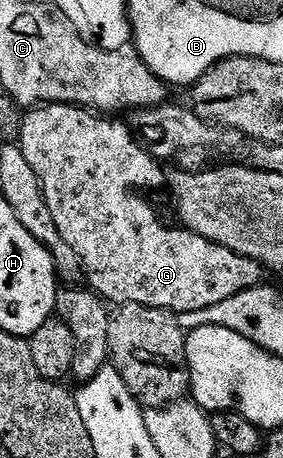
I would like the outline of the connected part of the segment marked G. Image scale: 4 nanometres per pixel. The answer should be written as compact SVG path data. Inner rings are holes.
M43 104L22 115L19 147L43 186L47 210L51 210L63 242L75 250L87 280L89 276L88 287L110 305L142 304L184 314L207 310L219 302L227 302L235 294L266 283L267 270L258 260L235 254L184 226L168 228L157 217L156 210L137 192L160 184L162 187L167 172L161 169L164 167L157 157L138 141L124 119L110 118L77 104Z

